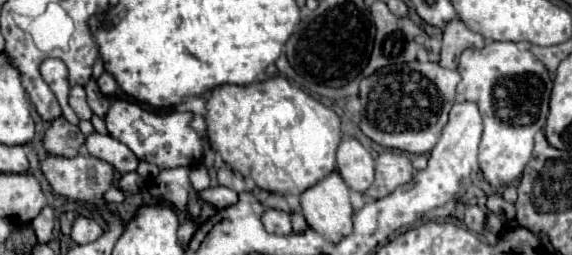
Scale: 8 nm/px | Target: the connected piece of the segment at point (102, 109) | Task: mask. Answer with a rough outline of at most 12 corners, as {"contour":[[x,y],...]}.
{"contour":[[93,78],[85,84],[87,102],[99,118],[109,110],[109,98]]}

